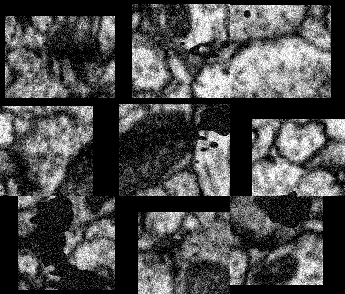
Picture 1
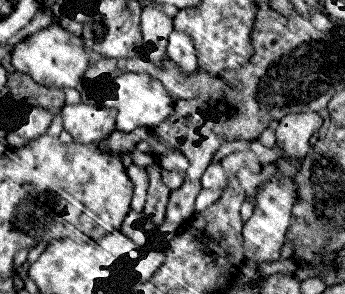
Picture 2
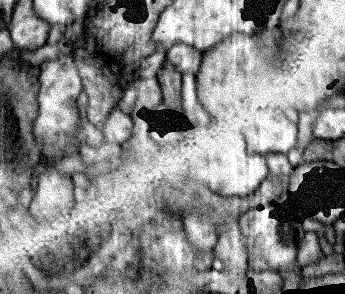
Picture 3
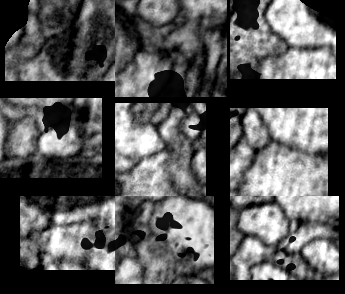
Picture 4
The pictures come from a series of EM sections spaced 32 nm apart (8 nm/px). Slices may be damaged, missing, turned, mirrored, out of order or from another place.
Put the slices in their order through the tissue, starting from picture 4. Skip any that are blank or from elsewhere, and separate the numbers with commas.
4, 1, 3, 2

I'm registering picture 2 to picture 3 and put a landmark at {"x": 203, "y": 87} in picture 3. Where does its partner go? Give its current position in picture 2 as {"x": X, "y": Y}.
{"x": 125, "y": 198}

